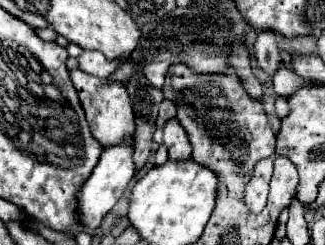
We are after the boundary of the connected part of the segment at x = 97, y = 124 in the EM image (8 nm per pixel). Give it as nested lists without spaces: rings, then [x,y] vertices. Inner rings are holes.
[[[81,69],[71,71],[71,81],[79,93],[81,105],[87,115],[87,123],[91,127],[91,133],[103,147],[117,145],[123,141],[125,135],[135,133],[135,121],[133,121],[135,115],[133,115],[127,87],[123,83],[113,83],[111,79],[99,79],[99,77],[93,77]]]

